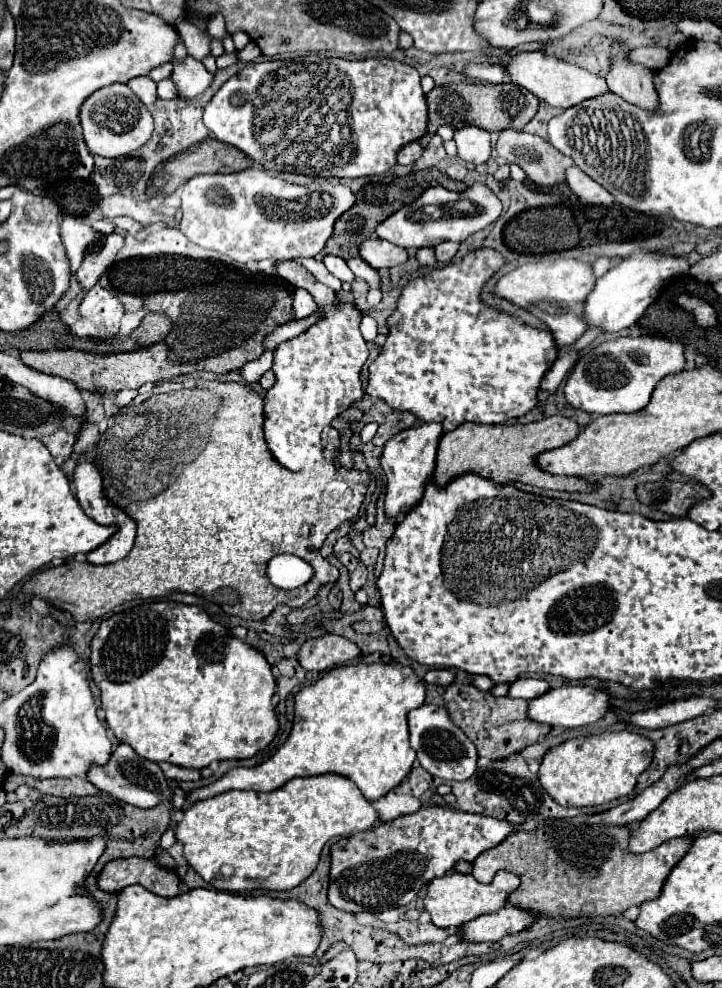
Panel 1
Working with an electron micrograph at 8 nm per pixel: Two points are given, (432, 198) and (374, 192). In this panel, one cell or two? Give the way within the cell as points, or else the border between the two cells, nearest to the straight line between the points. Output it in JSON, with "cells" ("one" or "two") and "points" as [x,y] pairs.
{"cells":"two","points":[[393,214],[399,212],[399,209],[402,209],[405,205],[410,205],[413,201],[416,201],[429,187],[441,186],[450,190]]}

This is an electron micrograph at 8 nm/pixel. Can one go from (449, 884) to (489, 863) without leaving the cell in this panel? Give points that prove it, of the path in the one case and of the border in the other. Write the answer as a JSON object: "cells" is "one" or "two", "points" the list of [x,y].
{"cells":"two","points":[[471,874],[477,881],[487,884],[494,879],[494,876],[499,871],[512,871],[520,877],[520,885],[508,898]]}

